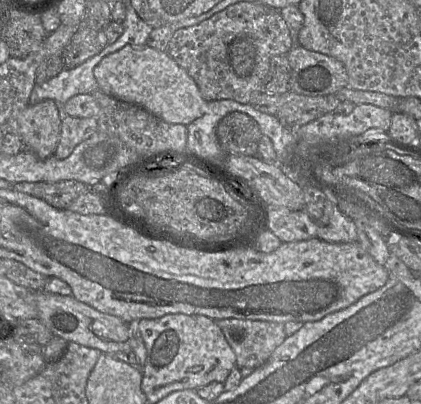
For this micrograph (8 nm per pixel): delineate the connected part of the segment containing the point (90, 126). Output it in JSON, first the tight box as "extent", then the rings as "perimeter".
{"extent":[54,116,98,159],"perimeter":[[[65,116],[61,122],[61,134],[54,156],[65,159],[75,147],[98,130],[97,117],[78,118]]]}

